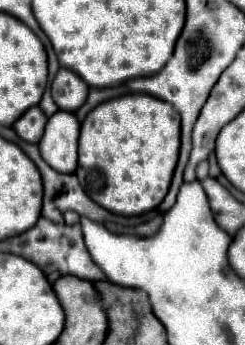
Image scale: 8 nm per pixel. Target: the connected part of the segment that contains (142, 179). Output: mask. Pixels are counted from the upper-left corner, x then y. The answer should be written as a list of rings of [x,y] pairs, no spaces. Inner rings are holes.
[[[133,93],[97,105],[81,123],[79,167],[75,175],[93,201],[117,215],[141,215],[155,209],[169,191],[179,157],[181,119],[169,103]]]

